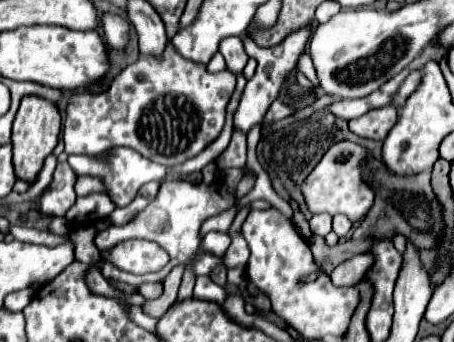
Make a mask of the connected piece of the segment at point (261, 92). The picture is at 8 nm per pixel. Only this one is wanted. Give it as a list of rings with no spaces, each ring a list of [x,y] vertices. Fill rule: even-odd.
[[[305,26],[305,28],[301,28],[299,32],[293,32],[291,36],[287,36],[287,40],[283,40],[283,44],[279,44],[279,46],[275,46],[275,48],[259,48],[253,40],[243,38],[243,44],[245,44],[247,54],[257,60],[257,72],[255,72],[255,76],[247,82],[247,86],[245,86],[245,90],[243,90],[239,108],[237,108],[235,118],[233,118],[235,128],[241,128],[243,132],[249,132],[249,128],[251,128],[253,124],[261,124],[261,120],[263,120],[267,108],[269,108],[271,102],[277,98],[277,94],[279,94],[279,90],[283,88],[283,84],[287,82],[289,74],[295,70],[297,60],[299,60],[299,56],[303,54],[309,36],[311,36],[311,26]]]

